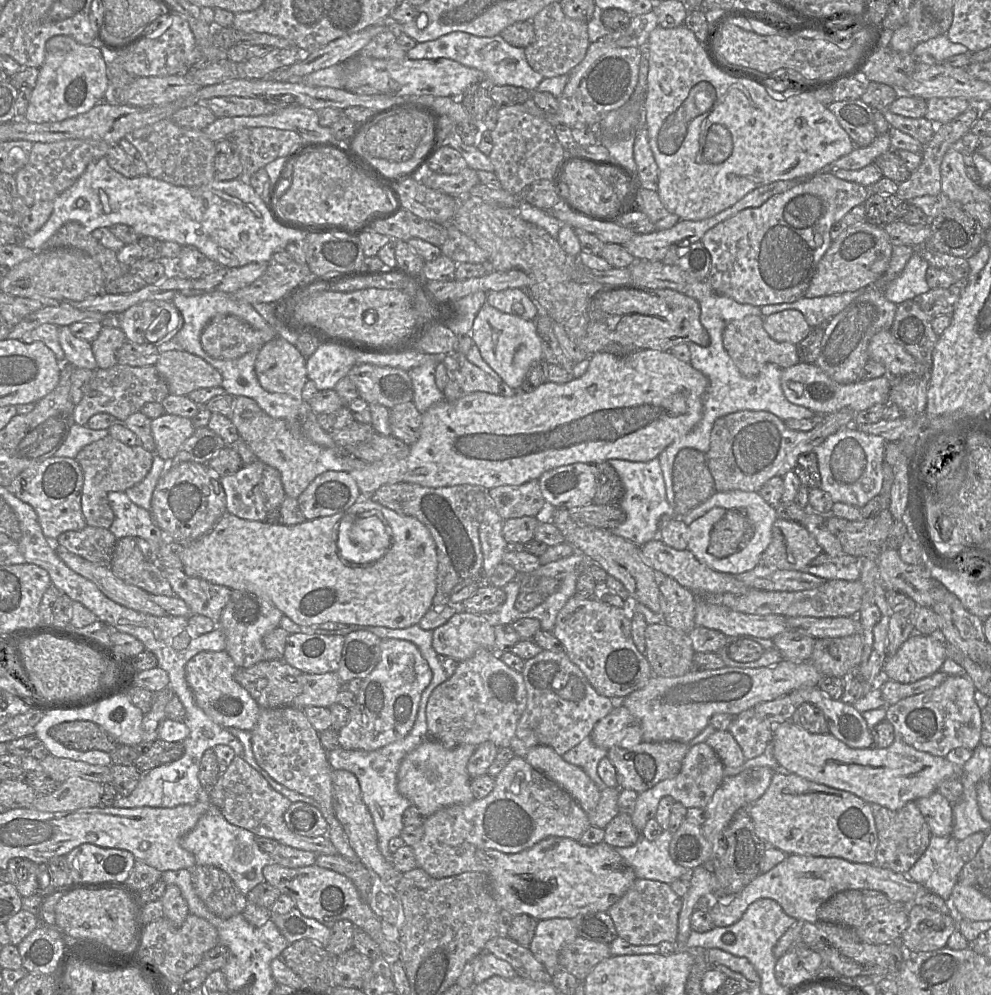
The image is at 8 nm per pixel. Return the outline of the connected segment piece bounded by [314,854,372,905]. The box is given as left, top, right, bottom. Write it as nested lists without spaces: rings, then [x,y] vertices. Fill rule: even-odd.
[[[340,854],[318,855],[315,865],[346,876],[356,887],[361,900],[369,905],[372,878],[367,868],[358,861],[351,861]]]

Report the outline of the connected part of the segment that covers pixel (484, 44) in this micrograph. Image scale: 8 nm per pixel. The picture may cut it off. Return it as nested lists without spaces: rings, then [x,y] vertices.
[[[455,31],[443,35],[436,40],[417,43],[406,52],[409,59],[439,59],[454,60],[466,67],[475,68],[485,75],[484,83],[490,85],[512,85],[522,87],[529,92],[550,92],[559,98],[568,82],[569,76],[564,74],[553,78],[544,78],[534,71],[527,62],[524,48],[515,47],[507,43],[500,35],[492,37],[478,37],[466,32]]]

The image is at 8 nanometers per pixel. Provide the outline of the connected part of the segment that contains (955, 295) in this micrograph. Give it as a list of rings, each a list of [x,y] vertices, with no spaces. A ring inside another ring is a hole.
[[[965,283],[953,284],[949,288],[930,289],[915,297],[914,300],[932,317],[952,315],[964,287]]]

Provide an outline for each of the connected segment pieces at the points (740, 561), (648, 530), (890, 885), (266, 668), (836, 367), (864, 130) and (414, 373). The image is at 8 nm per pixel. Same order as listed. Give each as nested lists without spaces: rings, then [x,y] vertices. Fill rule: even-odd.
[[[741,490],[726,492],[715,491],[706,501],[679,518],[689,526],[693,521],[703,516],[713,507],[722,507],[726,510],[740,511],[747,517],[750,523],[750,529],[747,532],[745,542],[741,544],[738,552],[729,557],[720,559],[721,561],[726,561],[726,563],[723,564],[734,565],[735,561],[735,566],[744,567],[744,570],[749,569],[749,565],[751,564],[753,565],[752,567],[756,567],[760,564],[762,554],[772,541],[772,527],[777,519],[776,509],[768,504],[758,492],[745,492]]]
[[[658,458],[647,462],[633,462],[621,459],[607,461],[619,475],[624,487],[624,495],[618,505],[625,512],[625,520],[612,532],[641,547],[659,537],[659,522],[663,515],[672,513],[666,498],[666,487]]]
[[[787,855],[786,858],[766,873],[759,874],[741,892],[730,899],[713,899],[713,906],[709,913],[714,927],[730,926],[741,919],[748,906],[760,899],[772,899],[776,901],[783,911],[796,921],[814,923],[818,921],[817,910],[829,898],[838,892],[845,890],[876,890],[887,896],[891,902],[903,903],[910,906],[916,897],[921,897],[927,891],[922,885],[912,881],[905,874],[878,867],[875,864],[853,863],[837,857]]]
[[[273,659],[238,668],[234,679],[261,709],[275,709],[291,706],[294,698],[302,692],[302,676],[300,670],[283,659]]]
[[[906,245],[893,246],[885,273],[824,325],[820,352],[814,363],[837,383],[848,384],[861,380],[862,371],[869,360],[868,345],[871,338],[881,330],[891,329],[897,305],[886,299],[884,289],[901,274],[915,250]]]
[[[861,98],[833,101],[828,109],[850,136],[855,147],[867,147],[878,136],[874,123],[874,109]]]
[[[428,361],[408,371],[414,391],[412,402],[421,414],[444,399],[435,382],[435,368],[439,362]]]

